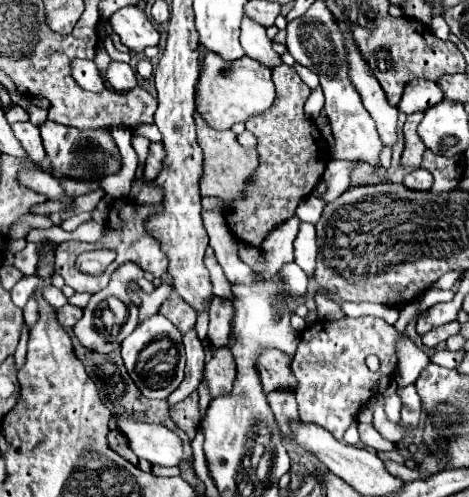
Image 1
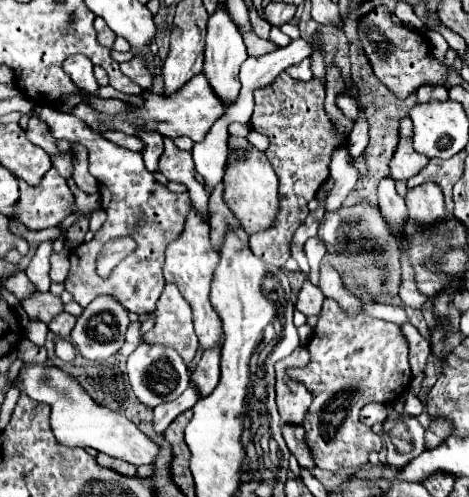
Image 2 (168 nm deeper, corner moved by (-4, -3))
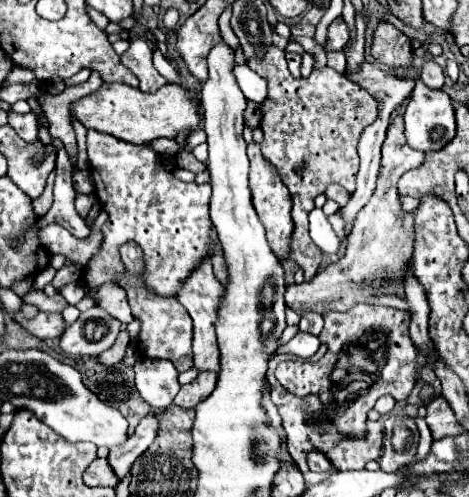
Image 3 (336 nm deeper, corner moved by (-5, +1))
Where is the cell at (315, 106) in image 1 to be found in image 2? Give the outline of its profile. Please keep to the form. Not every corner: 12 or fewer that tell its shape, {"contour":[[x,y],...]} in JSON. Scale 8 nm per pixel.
{"contour":[[322,51],[312,53],[314,77],[326,79],[326,67],[322,63]]}

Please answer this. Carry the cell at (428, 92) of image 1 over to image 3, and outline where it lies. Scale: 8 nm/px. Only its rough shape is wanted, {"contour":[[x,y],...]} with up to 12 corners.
{"contour":[[427,61],[421,81],[429,89],[441,89],[443,69],[435,61]]}

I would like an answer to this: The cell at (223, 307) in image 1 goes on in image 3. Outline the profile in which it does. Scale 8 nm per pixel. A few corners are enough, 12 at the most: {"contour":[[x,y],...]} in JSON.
{"contour":[[217,373],[181,387],[173,405],[193,409],[215,389]]}

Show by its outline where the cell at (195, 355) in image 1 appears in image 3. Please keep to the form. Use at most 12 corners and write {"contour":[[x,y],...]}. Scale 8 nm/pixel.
{"contour":[[149,413],[135,433],[109,449],[109,465],[119,481],[147,451],[157,433]]}

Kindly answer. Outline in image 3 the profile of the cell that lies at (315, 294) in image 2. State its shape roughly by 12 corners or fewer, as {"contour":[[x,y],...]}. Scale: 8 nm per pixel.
{"contour":[[313,311],[303,313],[299,331],[319,335],[323,317]]}

